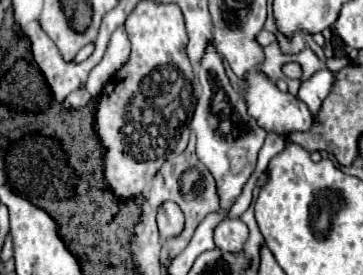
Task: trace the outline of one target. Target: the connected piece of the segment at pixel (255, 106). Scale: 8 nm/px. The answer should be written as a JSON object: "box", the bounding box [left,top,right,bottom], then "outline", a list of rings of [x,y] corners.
{"box":[246,73,314,133],"outline":[[[248,73],[246,75],[246,105],[248,113],[258,121],[262,129],[268,133],[292,133],[292,131],[310,131],[314,117],[308,111],[306,103],[298,97],[280,91],[264,73]]]}

